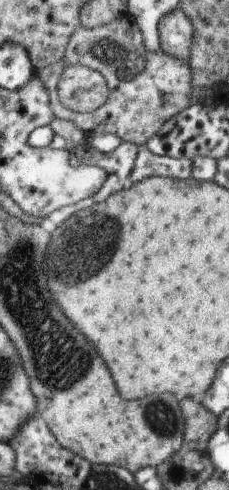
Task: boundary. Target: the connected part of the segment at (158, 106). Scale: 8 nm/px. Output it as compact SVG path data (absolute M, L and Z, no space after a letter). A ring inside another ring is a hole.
M123 16L113 19L111 22L95 28L77 27L77 32L73 31L73 40L69 40L69 56L65 56L65 62L68 63L64 66L79 64L99 72L109 91L107 100L91 113L73 113L62 106L59 98L57 100L57 82L51 82L51 70L35 70L41 84L45 84L45 88L49 88L49 104L53 104L52 112L55 114L55 120L69 122L84 133L113 133L119 140L144 145L147 140L157 134L157 131L169 118L173 118L190 105L189 92L192 91L192 73L188 64L179 58L165 54L162 50L155 52L147 50L141 40L141 31L139 31L135 20L131 20L130 17Z

